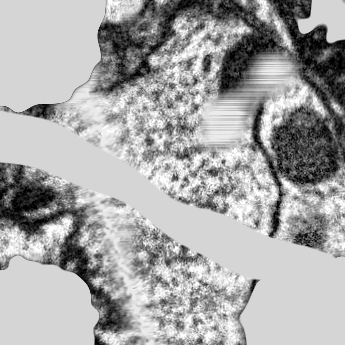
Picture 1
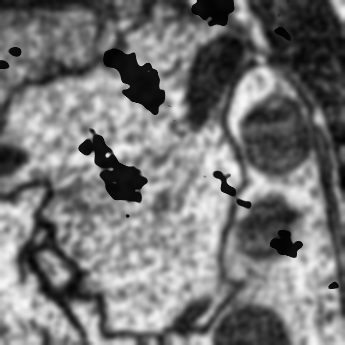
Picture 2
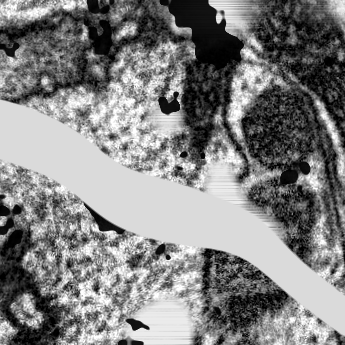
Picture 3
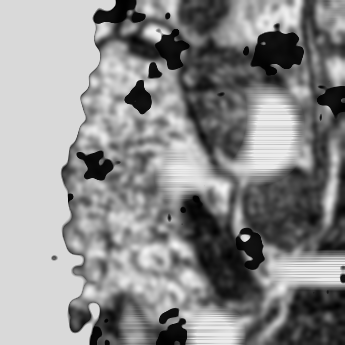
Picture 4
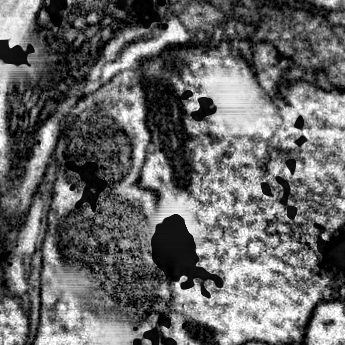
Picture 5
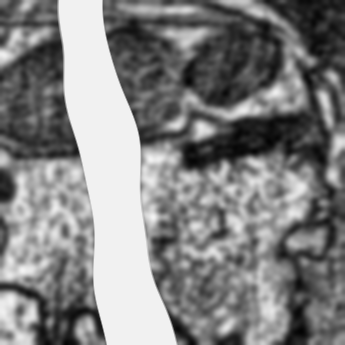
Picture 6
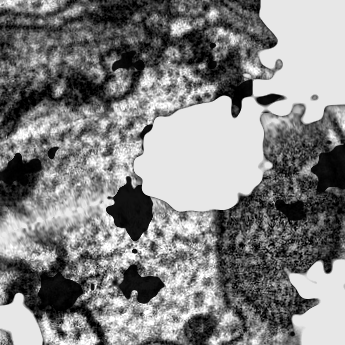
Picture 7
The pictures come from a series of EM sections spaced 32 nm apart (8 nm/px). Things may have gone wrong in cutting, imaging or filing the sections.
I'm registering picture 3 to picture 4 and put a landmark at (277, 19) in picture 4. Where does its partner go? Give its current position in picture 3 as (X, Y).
(312, 342)

